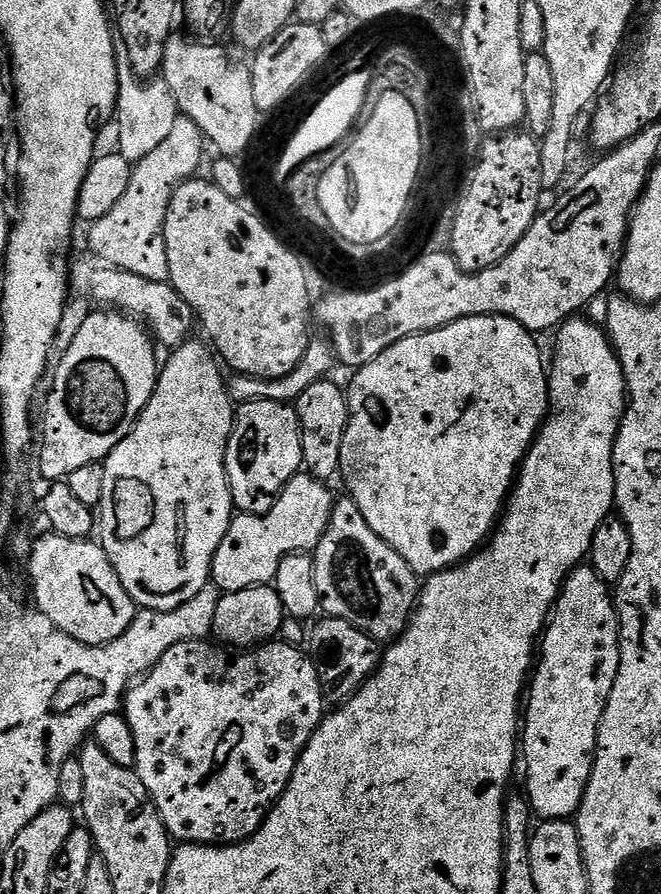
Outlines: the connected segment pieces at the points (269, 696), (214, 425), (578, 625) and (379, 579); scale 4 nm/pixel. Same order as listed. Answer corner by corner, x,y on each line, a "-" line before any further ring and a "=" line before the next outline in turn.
187,640
178,642
162,654
162,658
139,682
129,687
128,695
122,701
122,714
134,730
136,746
135,771
146,786
149,797
156,804
164,828
173,841
185,844
239,844
241,840
250,840
262,826
268,816
268,809
276,803
286,790
294,770
298,766
305,746
310,742
314,730
318,730
326,715
326,693
320,683
320,670
317,661
303,647
283,642
269,642
251,650
233,650
208,640
=
190,338
169,355
172,357
165,364
163,361
158,372
154,394
142,410
134,430
126,438
122,438
122,442
118,442
118,446
108,456
108,459
103,461
106,487
102,489
102,502
98,509
98,540
111,558
122,586
126,586
130,598
141,609
149,608
165,612
190,602
190,598
194,598
194,594
198,594
198,590
202,590
210,582
214,554
222,538
226,538
226,530
232,524
234,505
228,481
228,450
232,442
232,429
236,426
236,408
232,395
228,392
226,376
220,373
221,361
217,353
207,343
204,344
199,344
196,338
=
590,566
575,568
564,582
560,590
560,597
556,600
556,607
546,625
546,631
542,637
542,651
538,656
538,663
534,668
534,675
530,680
530,687
526,692
526,711
522,716
522,772
528,779
528,792
526,799
535,815
541,821
566,820
575,817
580,811
580,803
588,789
588,783
592,777
592,761
596,755
596,739
600,729
600,719
604,713
606,702
610,698
610,690
614,690
614,682
618,678
620,669
620,615
616,609
613,589
=
347,494
341,496
341,500
339,497
335,501
326,534
314,549
314,576
318,582
323,611
358,626
377,642
395,642
408,629
408,621
415,613
421,581
416,571
406,562
406,558
402,558
402,554
395,552
385,540
374,534
362,510
358,510
358,502
354,502

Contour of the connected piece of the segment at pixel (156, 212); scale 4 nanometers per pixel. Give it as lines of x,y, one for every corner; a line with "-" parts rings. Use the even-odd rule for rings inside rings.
181,115
164,147
153,150
146,158
134,164
132,181
121,201
110,213
91,223
87,248
89,253
116,269
138,274
148,281
167,283
172,277
165,238
169,204
177,186
199,173
196,171
204,160
204,144
206,148
206,137
202,129
188,115

